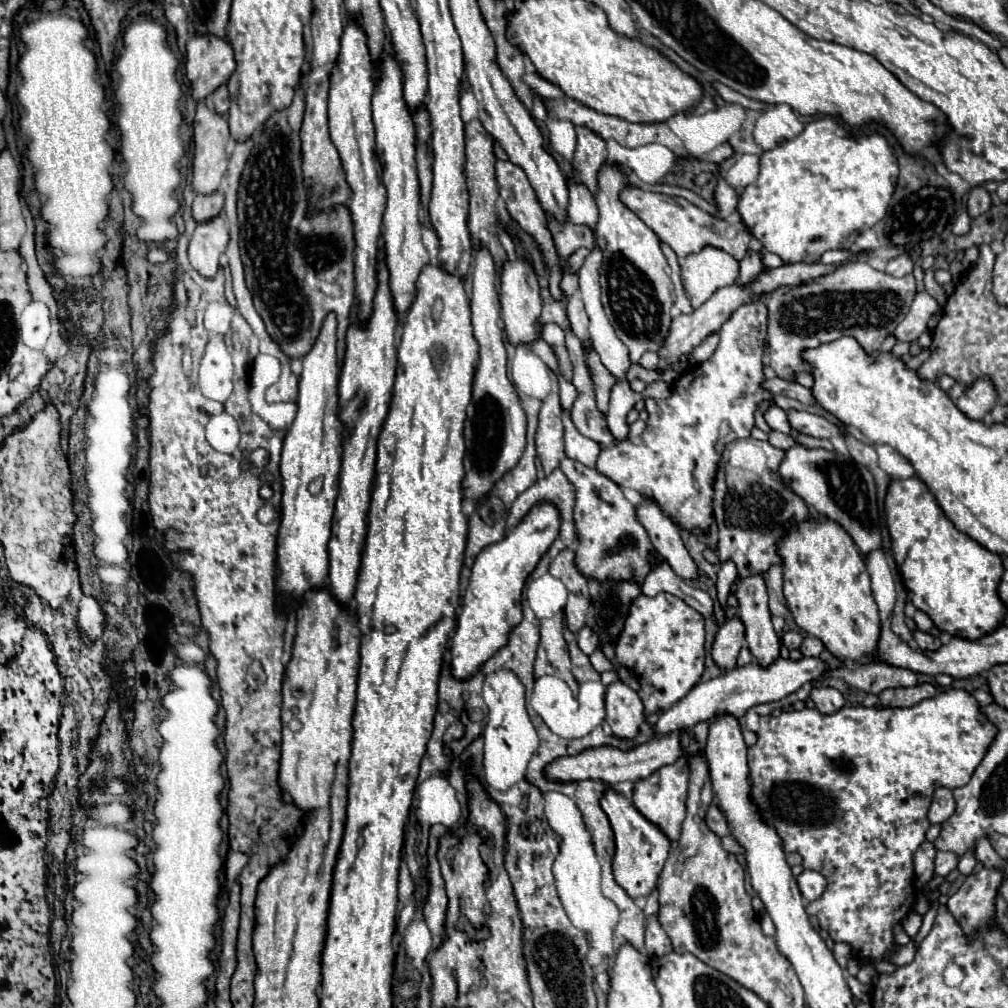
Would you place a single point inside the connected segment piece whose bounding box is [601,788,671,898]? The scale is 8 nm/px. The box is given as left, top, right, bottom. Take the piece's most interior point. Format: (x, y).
(641, 852)

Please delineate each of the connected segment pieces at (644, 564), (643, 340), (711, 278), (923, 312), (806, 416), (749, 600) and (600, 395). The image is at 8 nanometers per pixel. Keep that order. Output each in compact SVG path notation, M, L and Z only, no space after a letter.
M565 458L559 466L569 482L575 486L577 504L575 504L575 528L579 538L577 548L577 566L585 576L595 580L629 580L643 582L649 574L649 554L653 552L653 544L645 528L639 524L635 516L635 506L623 498L623 490L611 482L609 478L601 476L597 470L579 464L577 460Z
M605 162L599 168L599 190L595 194L599 206L599 224L597 224L597 244L603 252L601 290L603 290L603 308L609 322L613 324L621 342L629 348L631 362L637 364L641 354L647 350L657 352L663 344L663 338L669 332L671 324L671 280L667 276L667 260L661 252L661 242L657 234L639 220L621 200L619 194L627 186L625 174L617 164Z
M707 246L699 254L691 254L681 264L683 286L691 298L691 306L699 308L717 288L731 286L739 274L739 262L727 252Z
M917 292L915 300L911 304L909 314L905 316L905 320L895 328L895 336L897 340L905 340L905 342L915 342L925 330L927 330L927 322L933 314L937 314L941 310L941 306L937 304L935 298L931 298L927 292Z
M789 410L787 412L789 424L795 432L799 434L807 434L813 438L831 438L831 436L843 436L843 430L837 428L835 424L827 422L823 416L815 416L809 412L797 412L797 410Z
M759 574L739 578L735 596L739 600L737 614L745 626L747 646L761 666L769 666L779 658L779 636L771 626L765 580Z
M591 348L589 356L587 356L587 364L589 370L593 374L593 382L595 382L595 402L597 402L597 410L599 412L607 412L607 402L609 402L609 392L613 386L613 376L609 374L609 370L605 370L605 366L601 366L601 360L597 358L597 352Z

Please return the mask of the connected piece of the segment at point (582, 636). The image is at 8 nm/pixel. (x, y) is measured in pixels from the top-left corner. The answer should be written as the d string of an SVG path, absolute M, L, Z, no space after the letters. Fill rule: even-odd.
M583 626L579 632L577 632L577 642L579 642L579 648L589 656L595 652L595 648L599 646L599 636L589 628L589 626Z

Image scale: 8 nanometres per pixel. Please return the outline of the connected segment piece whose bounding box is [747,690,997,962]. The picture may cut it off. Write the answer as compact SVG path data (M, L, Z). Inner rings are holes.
M947 690L939 692L933 698L927 698L911 708L867 708L867 706L843 706L841 710L833 714L821 714L817 708L803 708L793 712L781 712L779 716L761 716L759 730L757 730L757 742L747 750L747 762L749 762L749 782L751 782L751 802L757 806L757 812L763 822L775 828L783 842L785 852L797 852L802 857L802 866L805 870L815 870L825 876L827 890L823 896L815 902L807 904L807 912L815 914L819 918L819 924L835 942L847 942L859 960L887 960L891 948L893 948L893 926L899 924L915 906L915 888L913 888L913 854L917 846L925 840L925 832L931 826L927 820L927 812L931 806L931 796L935 792L935 786L951 786L959 788L965 786L983 760L989 744L993 742L997 734L997 728L985 720L985 716L979 710L979 702L965 690Z

